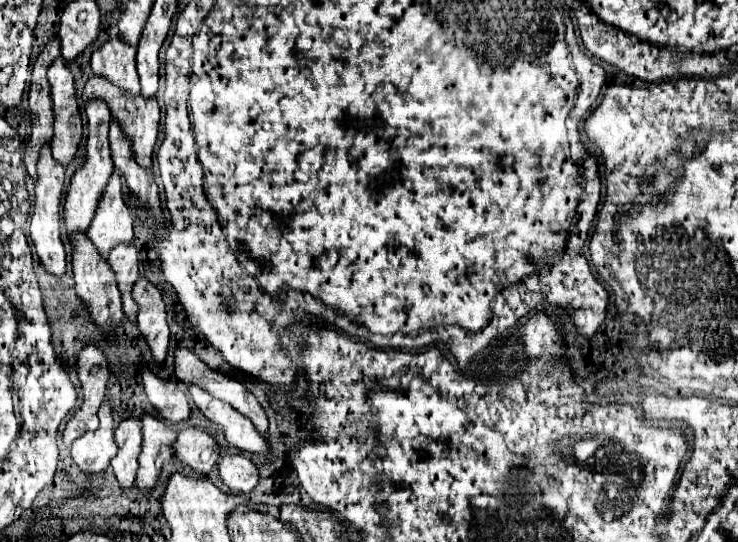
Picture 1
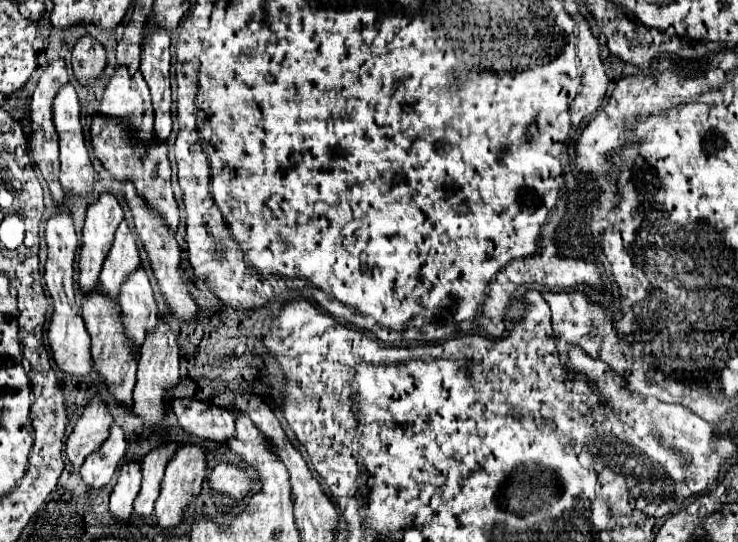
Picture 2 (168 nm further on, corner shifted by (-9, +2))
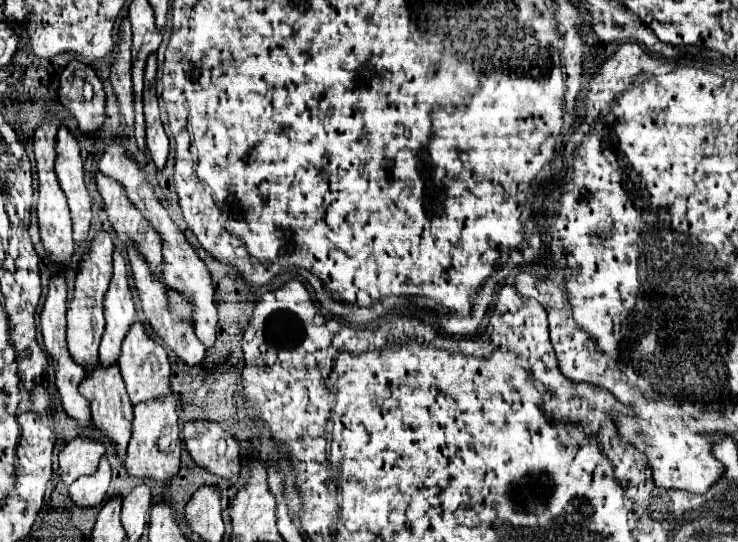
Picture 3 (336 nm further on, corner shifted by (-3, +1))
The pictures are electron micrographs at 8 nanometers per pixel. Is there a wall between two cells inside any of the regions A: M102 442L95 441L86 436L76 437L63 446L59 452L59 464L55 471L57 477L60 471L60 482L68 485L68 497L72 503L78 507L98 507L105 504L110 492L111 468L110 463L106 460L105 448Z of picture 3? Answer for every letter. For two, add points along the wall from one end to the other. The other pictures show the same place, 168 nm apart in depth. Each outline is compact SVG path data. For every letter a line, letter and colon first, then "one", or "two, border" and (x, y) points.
A: two, border (103, 455), (93, 472), (79, 476), (68, 485)

